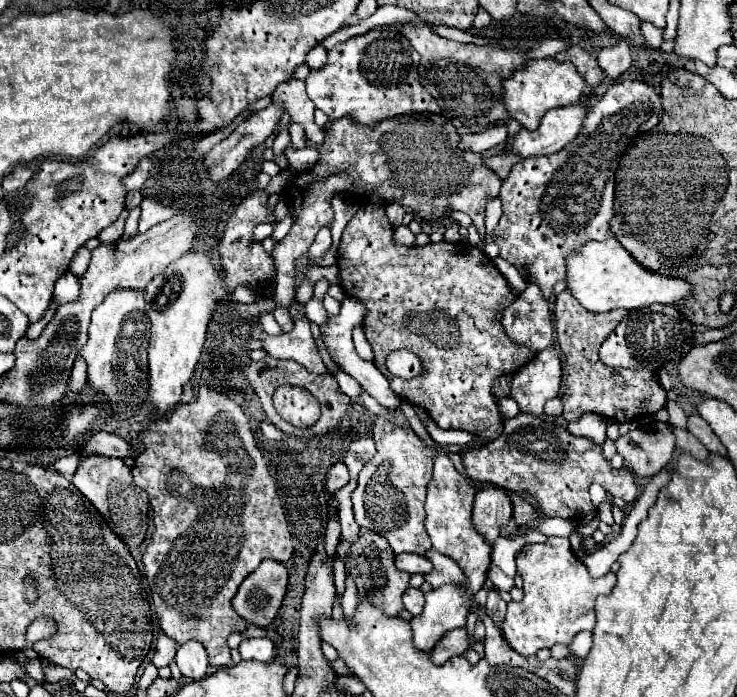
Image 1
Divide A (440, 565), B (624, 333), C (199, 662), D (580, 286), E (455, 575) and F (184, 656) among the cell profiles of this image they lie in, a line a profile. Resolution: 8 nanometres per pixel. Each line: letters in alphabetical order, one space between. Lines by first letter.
A E
B
C F
D

